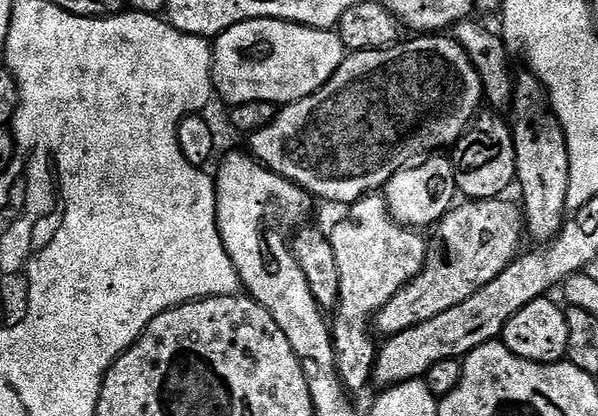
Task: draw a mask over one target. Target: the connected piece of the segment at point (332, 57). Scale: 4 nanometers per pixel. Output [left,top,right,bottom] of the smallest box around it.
[212,19,346,107]

